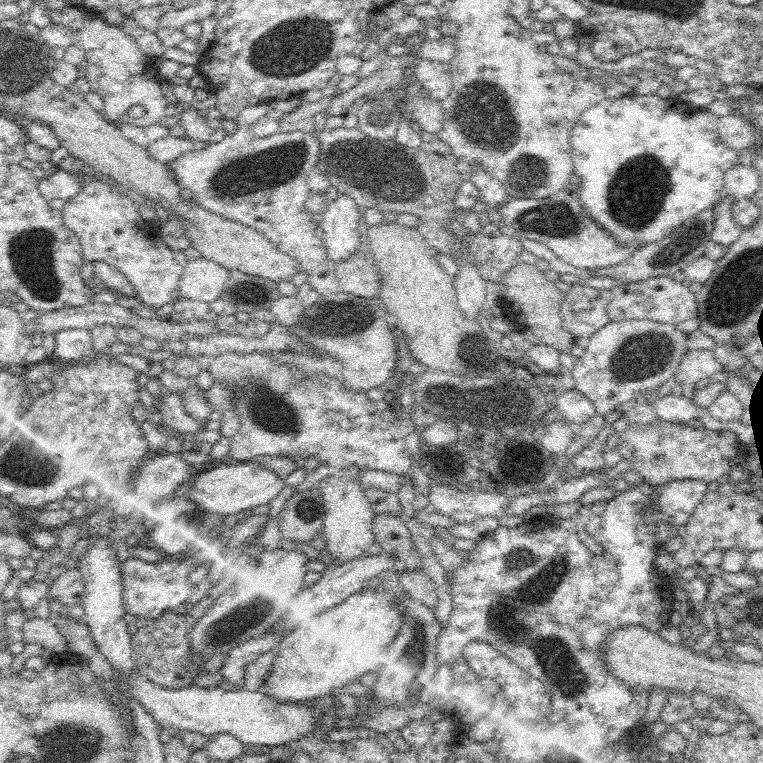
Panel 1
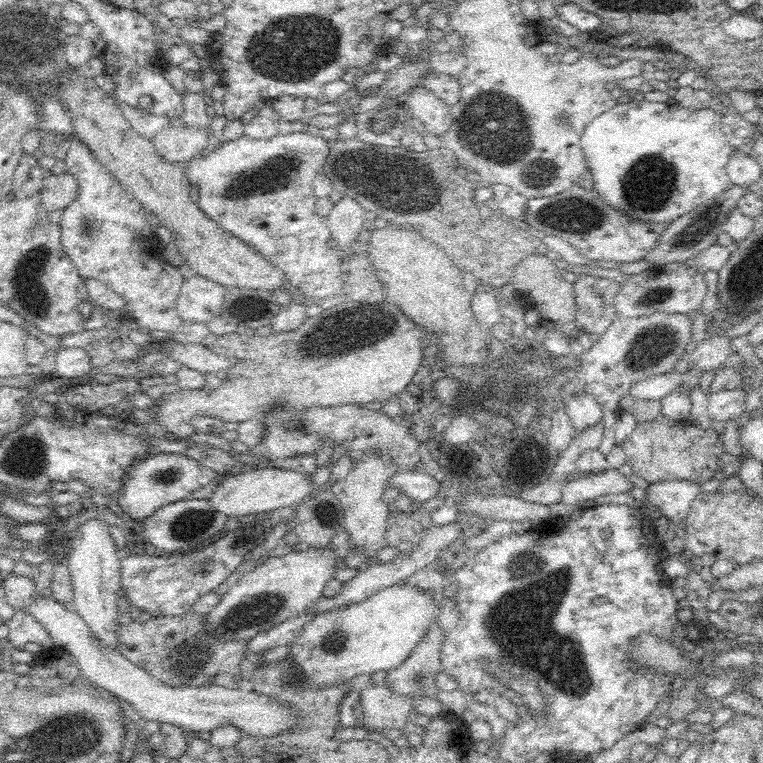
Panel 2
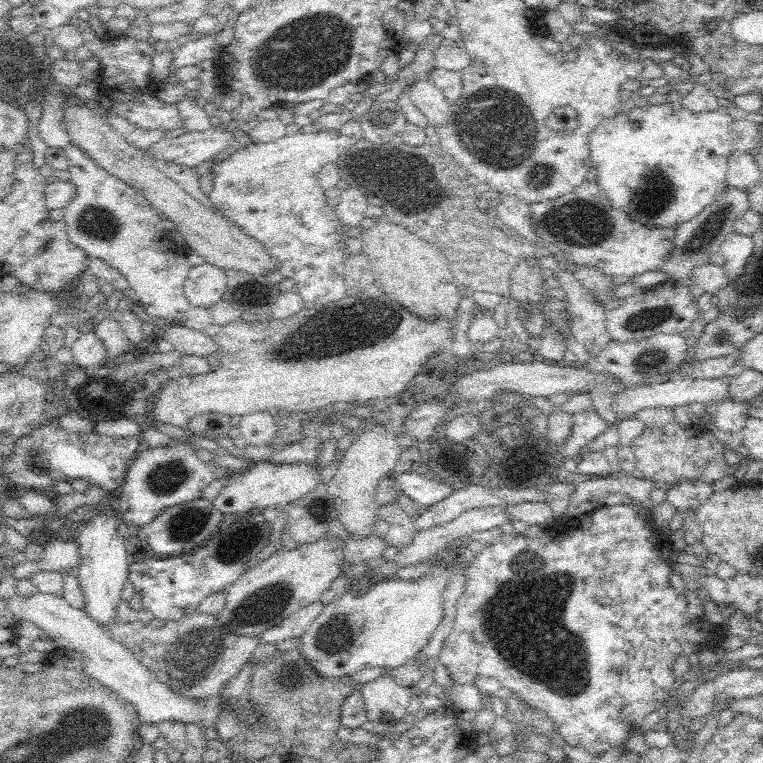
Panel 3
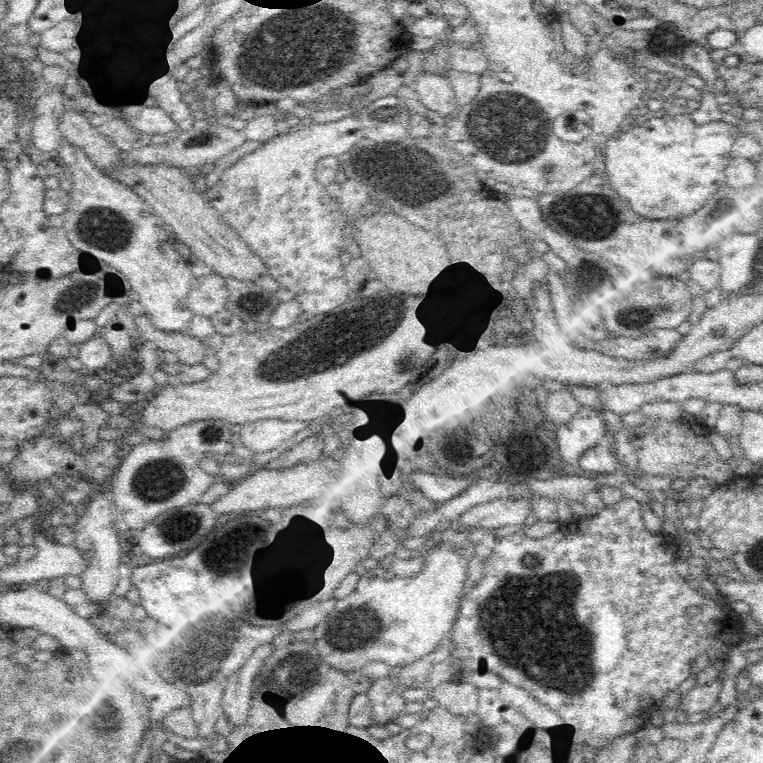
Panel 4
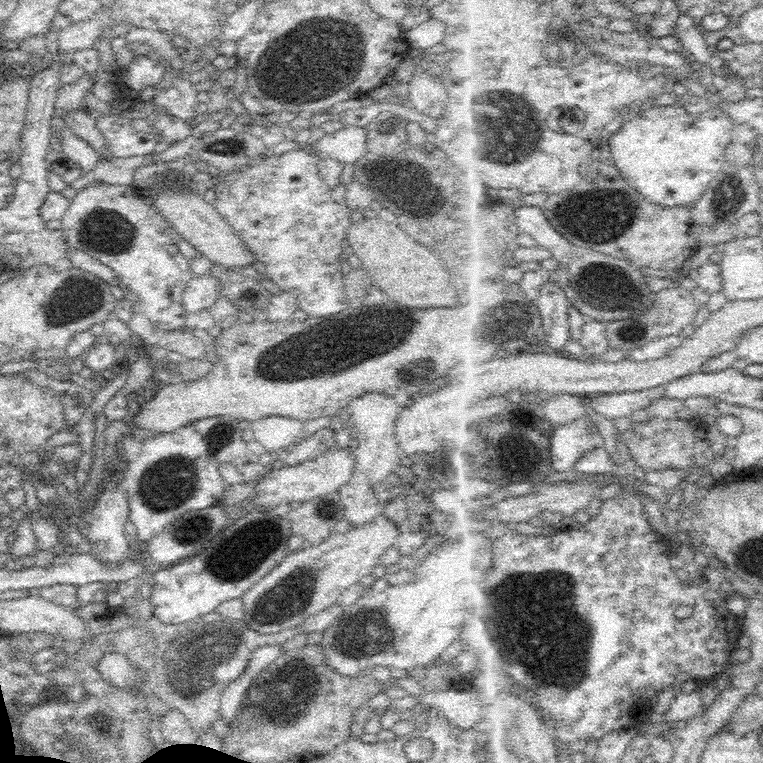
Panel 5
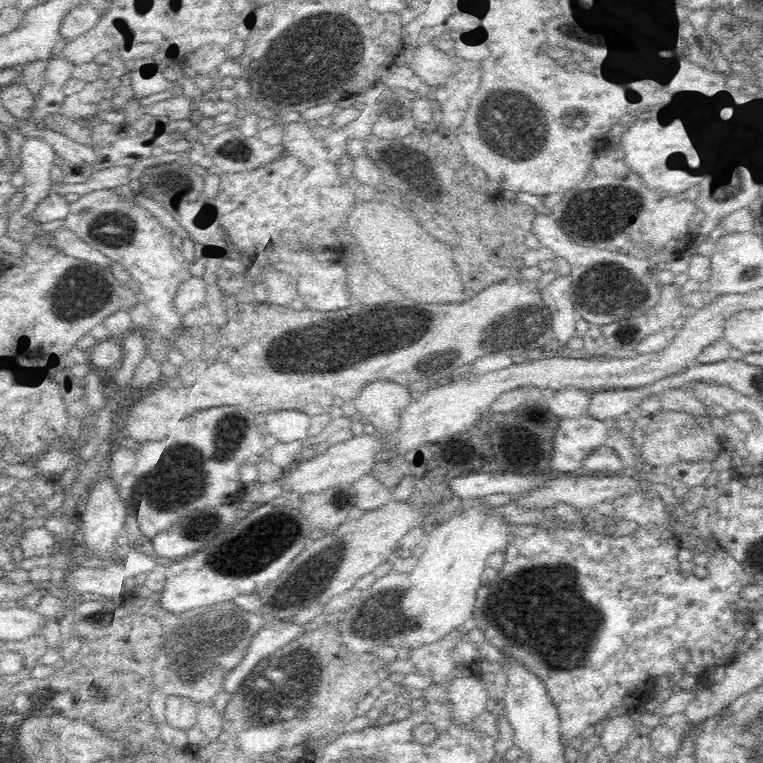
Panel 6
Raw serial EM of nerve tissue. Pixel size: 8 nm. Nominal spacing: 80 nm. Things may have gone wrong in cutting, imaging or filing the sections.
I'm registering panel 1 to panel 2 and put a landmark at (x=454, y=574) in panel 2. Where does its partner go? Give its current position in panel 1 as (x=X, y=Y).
(x=445, y=568)

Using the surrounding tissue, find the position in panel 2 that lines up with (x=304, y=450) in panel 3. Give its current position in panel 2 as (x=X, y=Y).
(x=313, y=454)

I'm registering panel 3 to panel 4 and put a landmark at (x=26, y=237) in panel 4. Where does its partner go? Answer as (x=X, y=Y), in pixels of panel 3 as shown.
(x=24, y=234)

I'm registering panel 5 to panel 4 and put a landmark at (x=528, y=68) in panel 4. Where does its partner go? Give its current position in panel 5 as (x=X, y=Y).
(x=513, y=59)

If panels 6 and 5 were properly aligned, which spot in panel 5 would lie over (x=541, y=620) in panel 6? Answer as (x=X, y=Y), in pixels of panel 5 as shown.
(x=536, y=629)

